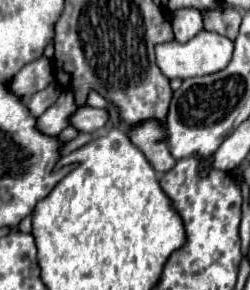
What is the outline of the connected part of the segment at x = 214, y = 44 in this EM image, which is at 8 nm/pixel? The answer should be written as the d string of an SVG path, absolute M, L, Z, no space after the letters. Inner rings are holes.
M200 32L186 44L180 44L176 40L160 44L156 48L156 62L168 78L186 80L194 76L208 76L208 74L220 72L232 60L232 50L234 50L234 42L230 38L220 36L218 32Z

